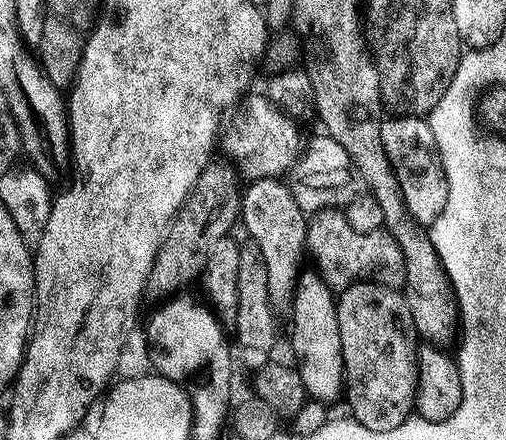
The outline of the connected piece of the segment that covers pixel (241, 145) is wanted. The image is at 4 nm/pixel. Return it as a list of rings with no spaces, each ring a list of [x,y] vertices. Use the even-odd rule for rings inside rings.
[[[266,94],[250,95],[230,112],[231,120],[226,120],[221,131],[221,151],[223,147],[244,180],[278,179],[292,170],[301,153],[296,120],[284,115]]]

